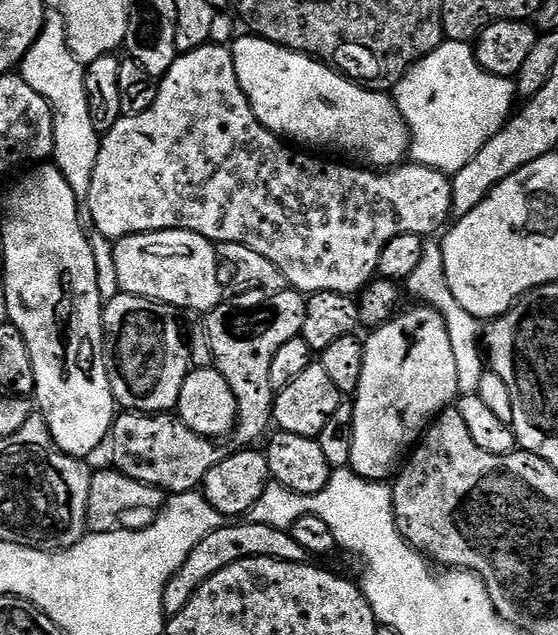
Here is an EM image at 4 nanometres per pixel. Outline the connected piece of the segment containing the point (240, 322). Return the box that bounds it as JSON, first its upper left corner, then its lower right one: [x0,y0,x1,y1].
[204,290,307,446]

